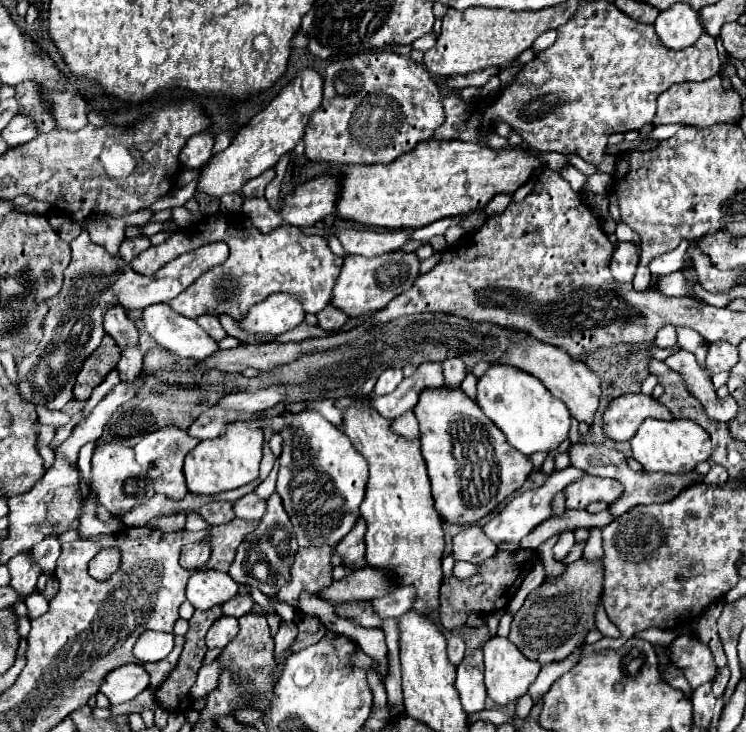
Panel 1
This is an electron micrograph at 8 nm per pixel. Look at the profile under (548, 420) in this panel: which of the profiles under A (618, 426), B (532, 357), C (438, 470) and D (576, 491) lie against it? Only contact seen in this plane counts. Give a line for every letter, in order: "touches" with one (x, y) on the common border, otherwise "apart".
A: apart
B: touches (542, 383)
C: touches (500, 430)
D: apart

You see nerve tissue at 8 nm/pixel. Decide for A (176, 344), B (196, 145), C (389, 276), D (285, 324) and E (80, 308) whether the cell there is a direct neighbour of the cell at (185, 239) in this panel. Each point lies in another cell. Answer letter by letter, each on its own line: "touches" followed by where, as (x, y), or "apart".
A: touches (180, 313)
B: apart
C: touches (336, 280)
D: touches (275, 293)
E: touches (207, 269)

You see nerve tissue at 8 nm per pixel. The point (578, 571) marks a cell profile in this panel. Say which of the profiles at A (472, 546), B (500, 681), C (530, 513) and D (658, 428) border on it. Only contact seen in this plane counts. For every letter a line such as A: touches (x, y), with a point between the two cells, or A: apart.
A: apart
B: touches (522, 652)
C: apart
D: apart

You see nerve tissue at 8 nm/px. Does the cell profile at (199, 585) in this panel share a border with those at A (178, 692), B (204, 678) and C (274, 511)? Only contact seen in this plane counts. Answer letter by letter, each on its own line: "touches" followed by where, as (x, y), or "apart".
A: touches (207, 609)
B: apart
C: touches (233, 578)

